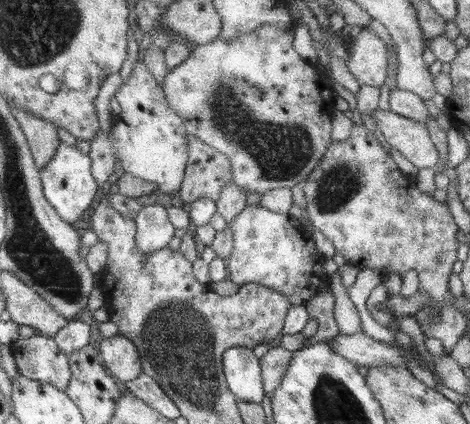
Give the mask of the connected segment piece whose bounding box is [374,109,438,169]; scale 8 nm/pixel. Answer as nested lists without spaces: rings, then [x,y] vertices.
[[[377,109],[374,119],[391,148],[399,150],[416,168],[436,168],[438,151],[430,140],[426,125],[390,110]]]

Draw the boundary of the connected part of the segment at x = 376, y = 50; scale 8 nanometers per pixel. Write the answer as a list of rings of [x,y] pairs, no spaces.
[[[366,27],[354,39],[346,43],[346,64],[357,82],[368,86],[384,85],[388,76],[388,48],[372,29]]]

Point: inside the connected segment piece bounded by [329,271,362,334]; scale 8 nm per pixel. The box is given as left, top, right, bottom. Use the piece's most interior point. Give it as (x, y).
(346, 313)

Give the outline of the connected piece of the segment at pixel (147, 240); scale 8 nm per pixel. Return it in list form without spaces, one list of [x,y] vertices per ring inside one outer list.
[[[158,203],[143,206],[134,220],[136,246],[144,256],[168,246],[174,236],[175,228],[168,218],[167,208]]]

